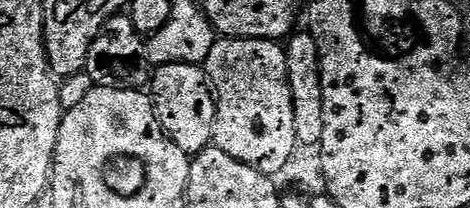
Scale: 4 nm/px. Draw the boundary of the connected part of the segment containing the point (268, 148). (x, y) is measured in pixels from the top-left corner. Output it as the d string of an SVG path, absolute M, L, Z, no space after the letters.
M255 37L218 39L214 42L204 68L218 99L213 144L248 167L259 169L267 175L281 174L289 157L299 148L285 48L277 41L261 41Z

